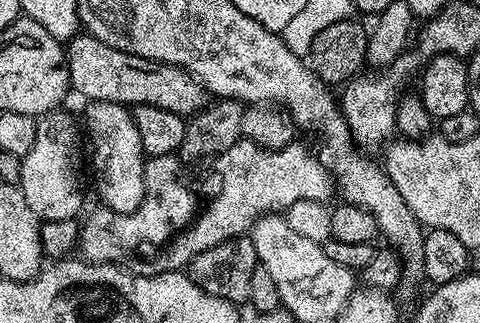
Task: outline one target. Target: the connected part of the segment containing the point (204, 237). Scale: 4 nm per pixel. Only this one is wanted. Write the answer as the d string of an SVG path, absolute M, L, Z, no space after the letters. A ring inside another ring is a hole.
M241 137L234 145L230 145L230 149L226 149L221 155L214 155L211 159L207 160L208 175L200 175L197 179L192 179L192 171L188 167L191 166L186 165L185 160L177 157L175 154L151 156L144 164L145 193L141 204L130 213L114 212L109 207L96 205L96 208L88 216L86 216L87 214L83 216L80 223L79 254L87 259L89 263L115 263L117 267L123 267L124 270L132 272L133 275L157 275L163 271L184 271L192 259L198 257L198 253L210 249L214 243L247 236L259 216L283 213L287 211L290 205L294 205L294 201L302 201L303 199L311 203L327 204L329 202L328 198L334 195L332 175L326 168L320 165L319 158L313 152L311 155L300 144L300 141L293 141L280 151L264 151L261 147L256 147L252 144L249 139Z

